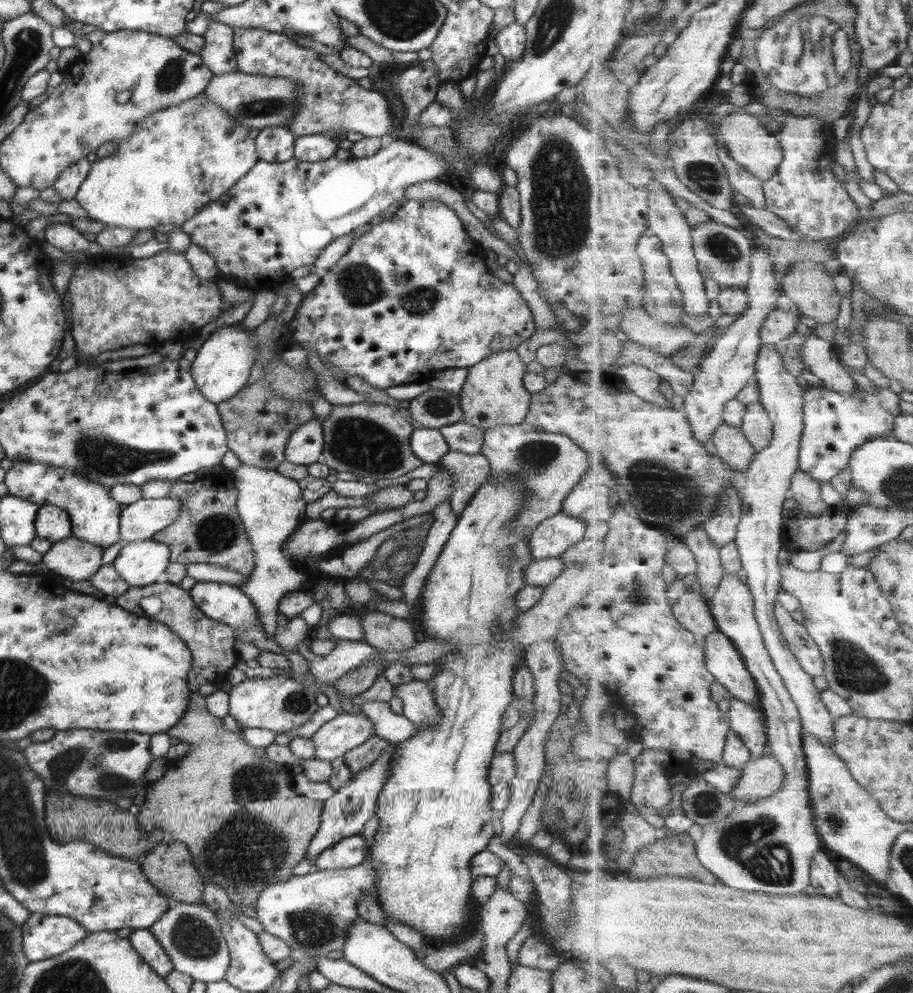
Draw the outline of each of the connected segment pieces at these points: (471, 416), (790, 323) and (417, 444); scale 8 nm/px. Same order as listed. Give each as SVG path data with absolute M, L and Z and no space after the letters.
M515 349L493 351L477 364L467 368L465 382L459 394L463 421L478 426L483 432L487 427L499 423L520 424L530 401L530 394L522 385L525 373L525 365Z
M792 307L788 312L777 309L773 311L761 327L762 344L774 345L785 338L789 338L795 332L797 324L801 322L799 314L801 313L796 307Z
M414 429L410 436L410 449L422 463L435 464L450 449L438 429Z

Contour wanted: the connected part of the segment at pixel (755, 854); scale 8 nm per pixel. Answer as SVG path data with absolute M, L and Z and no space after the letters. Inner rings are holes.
M724 573L711 602L718 630L732 638L757 684L768 746L772 755L783 765L786 779L779 794L735 808L726 819L701 826L702 836L695 842L696 853L699 860L727 886L777 896L799 895L812 884L813 857L823 846L809 796L808 760L804 751L800 710L764 643L755 616L754 598L747 583L735 573Z

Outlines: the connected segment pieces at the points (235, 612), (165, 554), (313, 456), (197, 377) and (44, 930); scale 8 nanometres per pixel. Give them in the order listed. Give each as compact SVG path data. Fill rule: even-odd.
M196 582L188 593L194 605L207 617L217 622L225 623L233 630L235 628L249 628L253 625L262 627L258 622L258 614L248 598L236 586L216 582Z
M151 539L128 542L121 547L112 565L129 587L147 586L162 579L170 563L169 553L167 545Z
M313 418L299 425L285 444L284 459L291 464L307 466L318 462L323 450L320 420Z
M237 325L216 327L196 346L196 355L190 362L190 373L201 394L216 405L237 394L249 378L249 368L254 362L252 331Z
M29 913L20 926L25 958L37 962L63 954L88 934L79 925L61 915Z

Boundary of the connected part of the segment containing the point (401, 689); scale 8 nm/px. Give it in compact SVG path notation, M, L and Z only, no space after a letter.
M413 680L393 688L393 698L402 702L402 716L419 729L435 725L439 717L439 707L433 702L428 686L425 681Z

